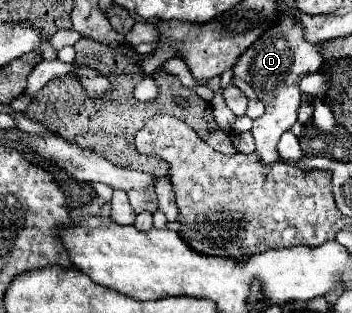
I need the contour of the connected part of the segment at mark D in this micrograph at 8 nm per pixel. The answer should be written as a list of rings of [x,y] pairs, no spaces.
[[[282,19],[272,31],[266,31],[236,63],[234,75],[252,85],[258,99],[264,103],[266,113],[254,121],[252,135],[256,139],[256,155],[260,155],[262,163],[278,163],[276,143],[284,131],[288,131],[296,123],[298,107],[302,103],[300,95],[300,79],[308,73],[316,73],[322,65],[322,55],[318,45],[312,47],[300,35],[300,27],[292,27],[288,19]]]

